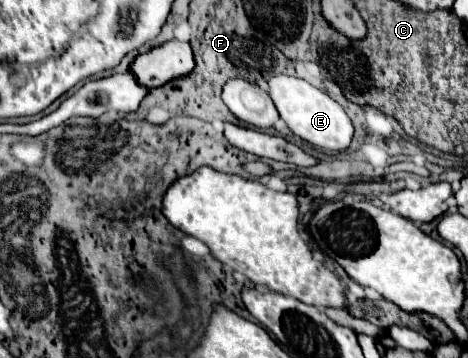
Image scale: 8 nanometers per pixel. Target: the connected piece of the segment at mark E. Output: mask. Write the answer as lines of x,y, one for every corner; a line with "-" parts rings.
276,75
268,81
268,85
270,85
268,93
270,93
280,117
284,119
284,123
296,137
308,141
310,145
314,145
318,149
328,149
328,151
348,149
352,135
354,135
354,127
352,127
346,111
332,97
328,97
324,91
316,89
308,81
290,77
290,75

